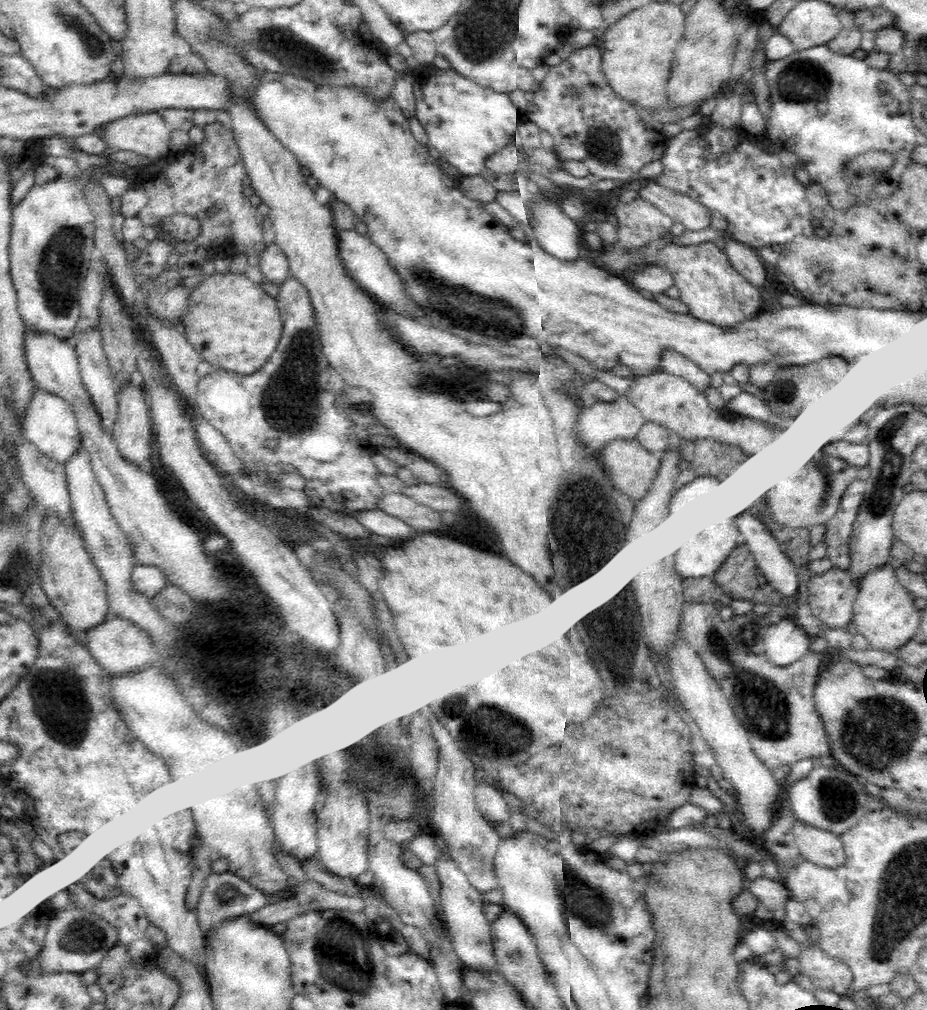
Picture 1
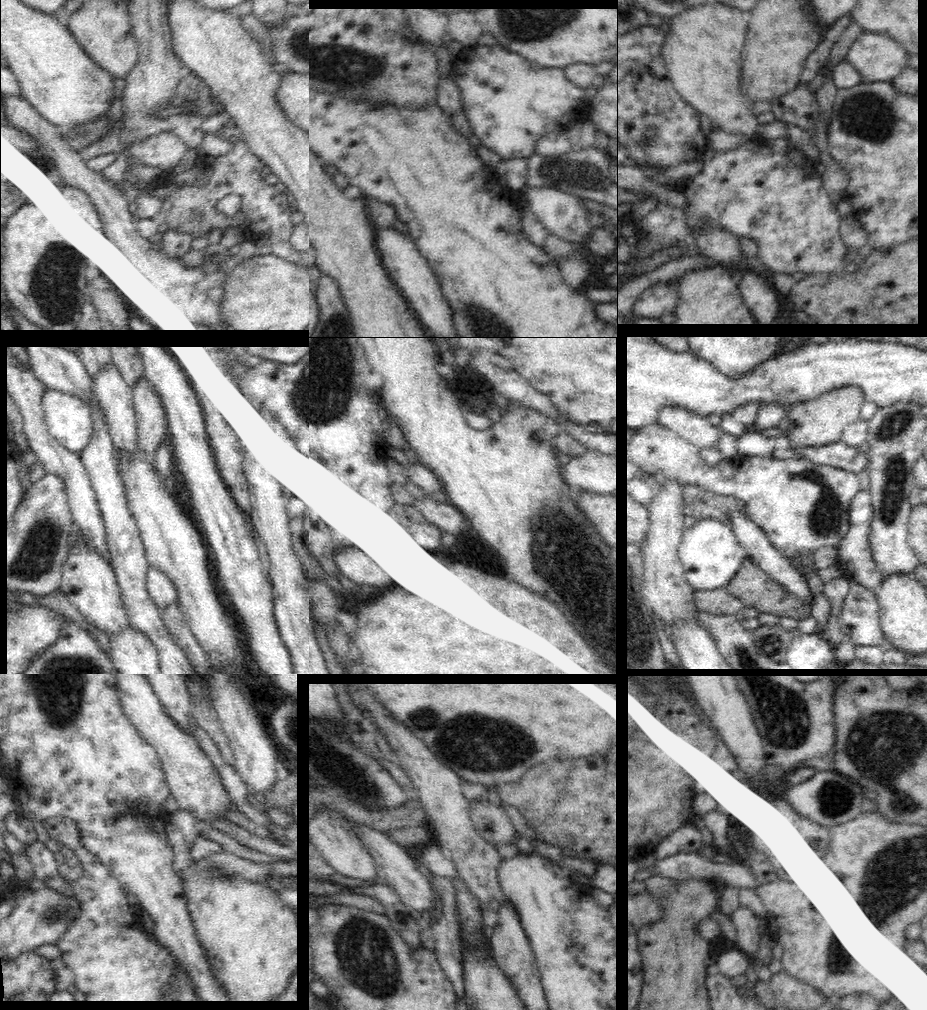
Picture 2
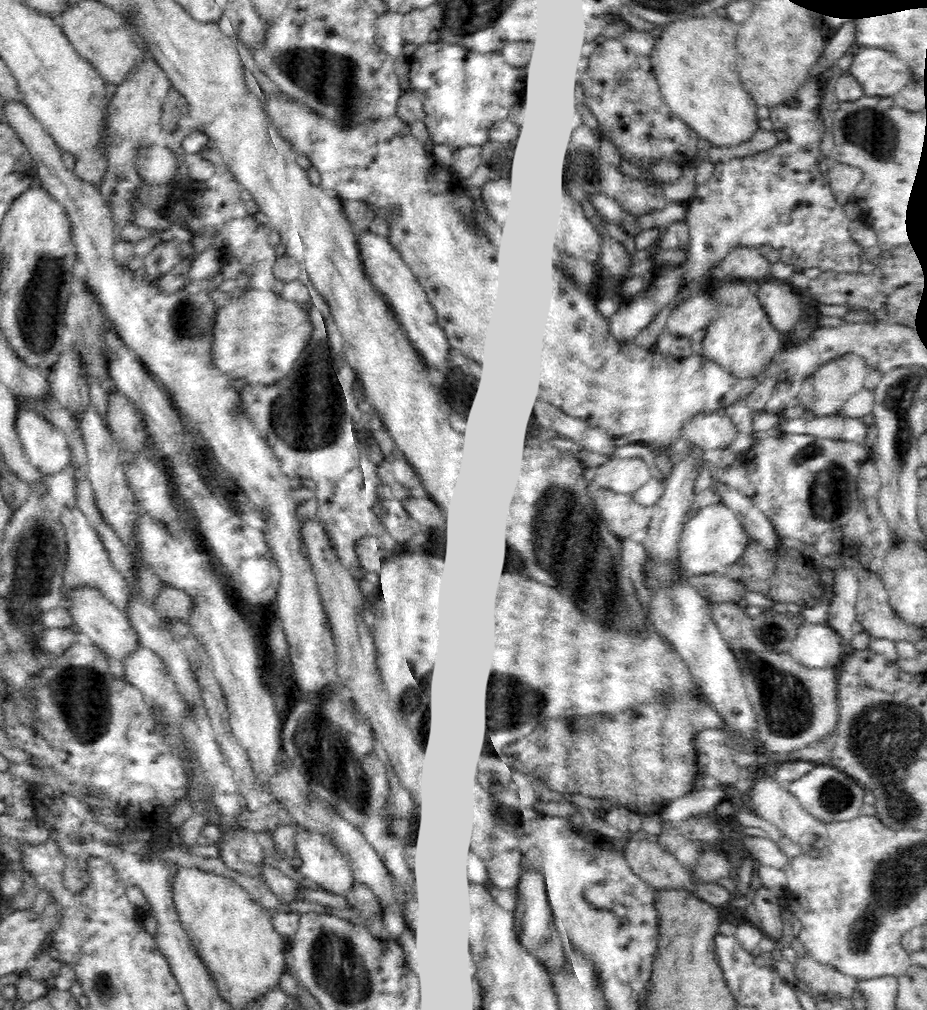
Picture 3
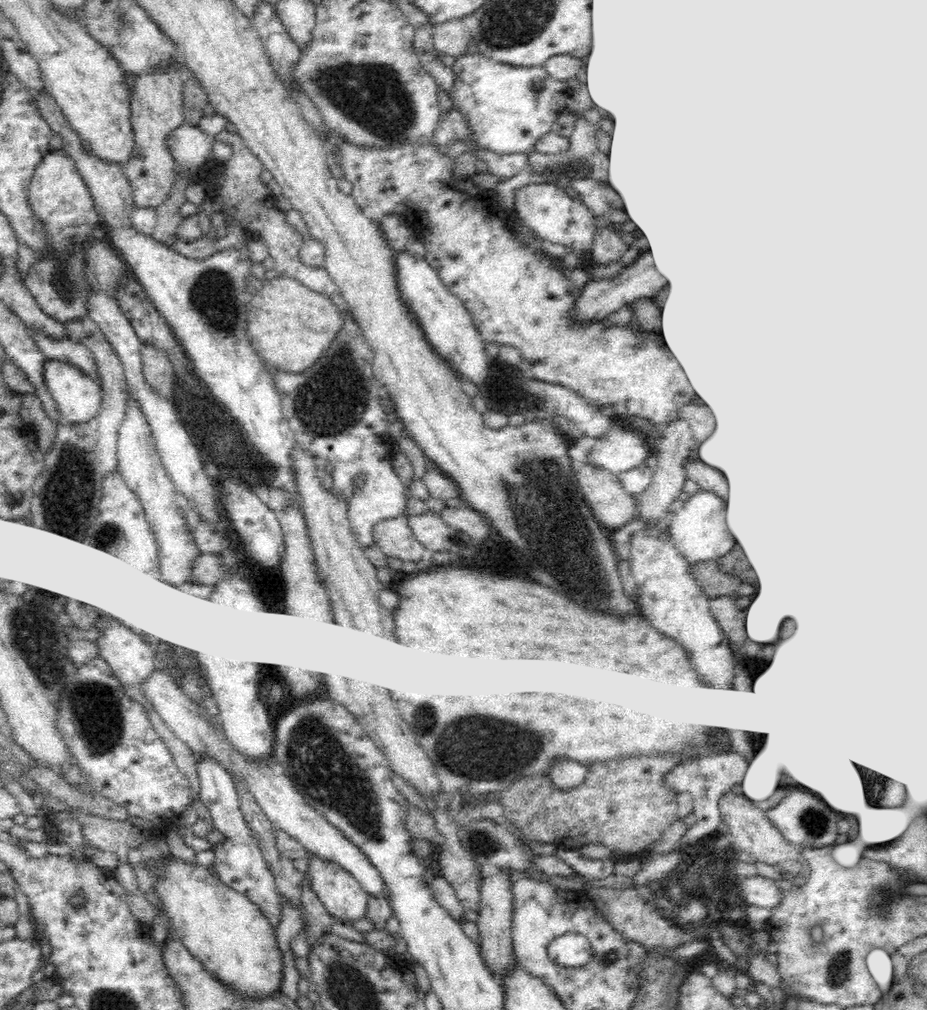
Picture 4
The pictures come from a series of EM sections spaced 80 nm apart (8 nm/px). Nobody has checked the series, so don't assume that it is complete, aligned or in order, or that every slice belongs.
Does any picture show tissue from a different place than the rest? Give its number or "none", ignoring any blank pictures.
none

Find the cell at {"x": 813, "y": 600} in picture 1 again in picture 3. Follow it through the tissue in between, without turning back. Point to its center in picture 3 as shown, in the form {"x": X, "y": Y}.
{"x": 873, "y": 609}

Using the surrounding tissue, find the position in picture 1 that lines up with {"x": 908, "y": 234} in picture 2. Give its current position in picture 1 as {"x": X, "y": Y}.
{"x": 875, "y": 203}

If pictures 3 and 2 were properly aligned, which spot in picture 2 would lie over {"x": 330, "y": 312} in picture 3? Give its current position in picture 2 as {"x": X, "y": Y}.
{"x": 351, "y": 322}

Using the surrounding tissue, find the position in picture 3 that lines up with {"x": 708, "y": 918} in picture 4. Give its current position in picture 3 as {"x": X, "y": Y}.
{"x": 731, "y": 879}

